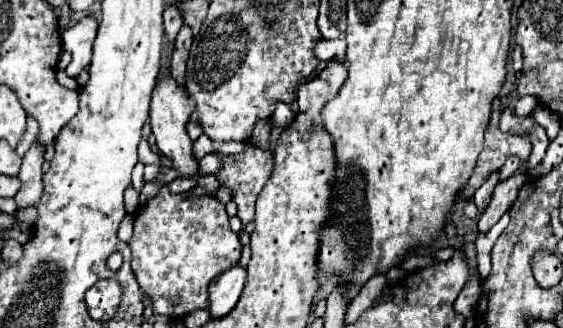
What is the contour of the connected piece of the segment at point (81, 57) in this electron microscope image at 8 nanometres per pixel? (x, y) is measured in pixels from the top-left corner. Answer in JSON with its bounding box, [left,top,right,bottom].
[60,17,98,77]

